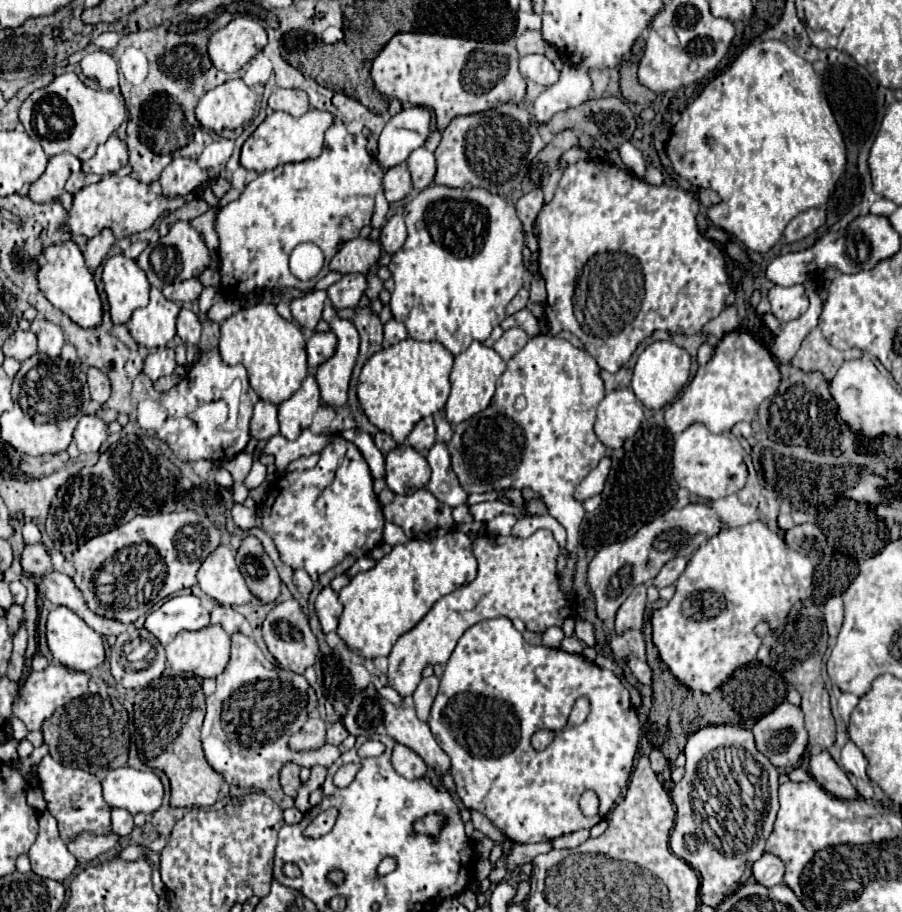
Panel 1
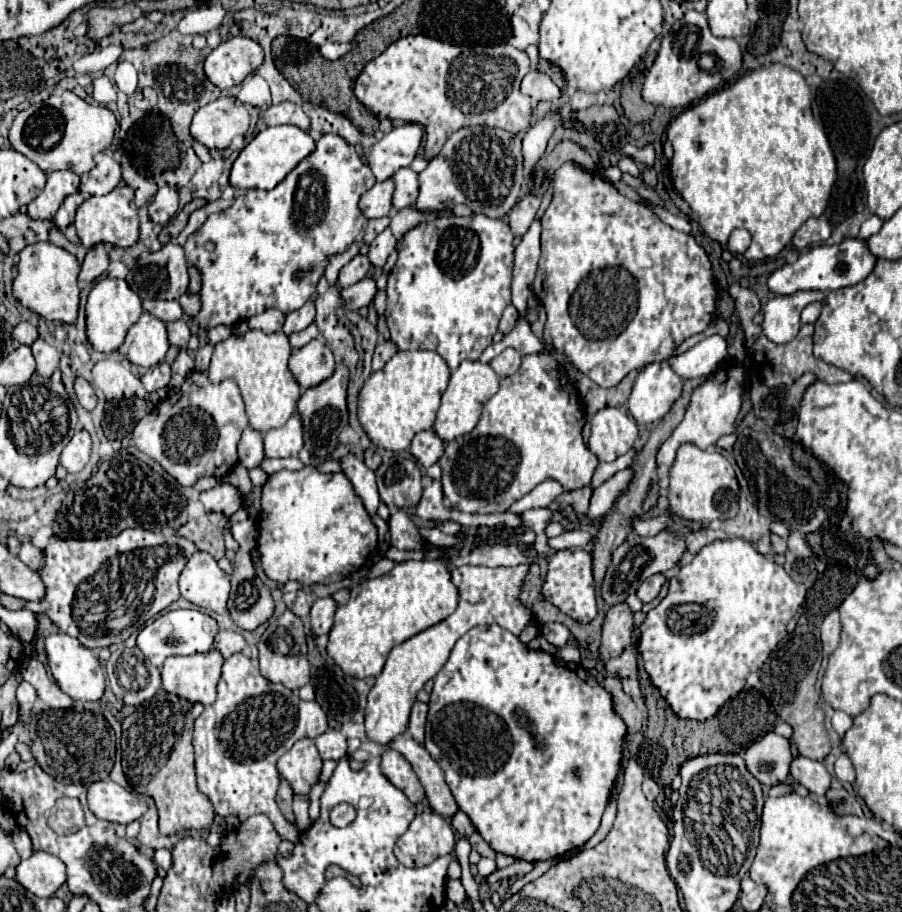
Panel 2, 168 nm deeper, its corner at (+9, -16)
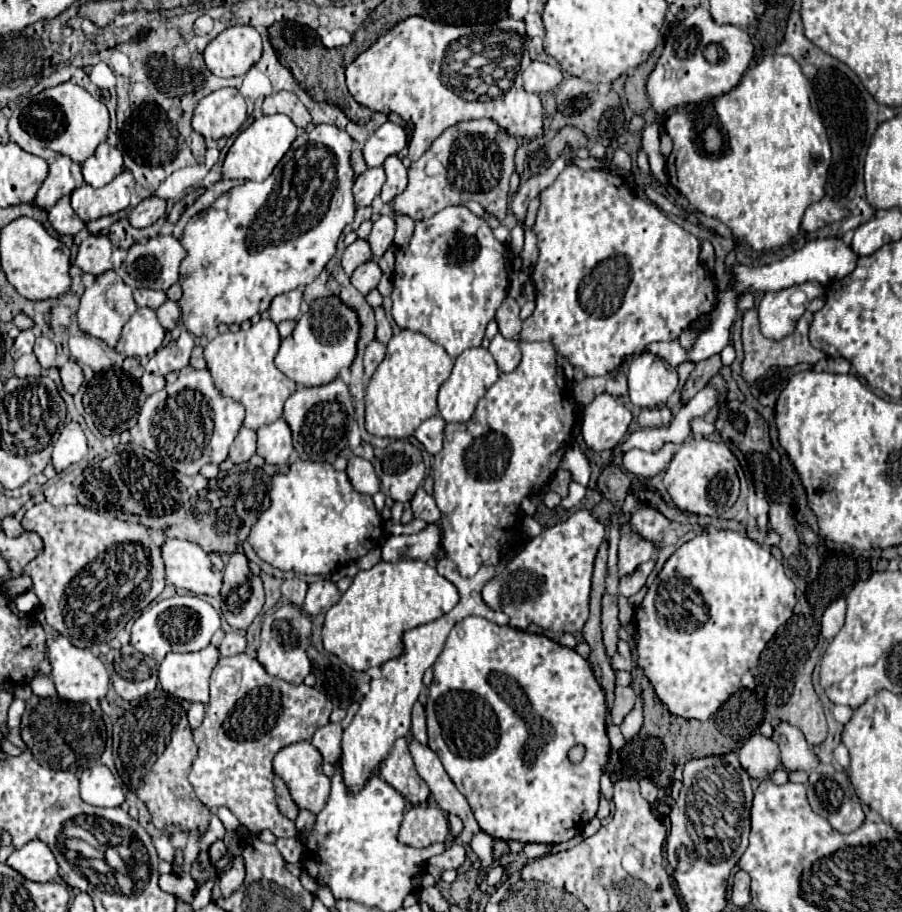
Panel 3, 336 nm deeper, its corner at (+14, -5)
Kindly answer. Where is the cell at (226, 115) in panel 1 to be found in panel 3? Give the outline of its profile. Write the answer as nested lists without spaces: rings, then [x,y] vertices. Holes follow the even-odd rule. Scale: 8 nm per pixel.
[[[234,87],[206,95],[194,109],[192,129],[204,139],[220,139],[236,133],[246,121],[244,97]]]

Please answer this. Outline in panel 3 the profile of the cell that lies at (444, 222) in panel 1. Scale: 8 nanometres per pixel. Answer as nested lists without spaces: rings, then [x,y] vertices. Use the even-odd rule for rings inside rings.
[[[446,207],[436,215],[416,223],[408,245],[396,251],[396,267],[392,273],[392,319],[400,329],[410,329],[426,335],[446,349],[454,359],[468,347],[478,347],[484,339],[486,325],[494,319],[496,309],[506,297],[508,277],[512,273],[512,259],[506,245],[502,245],[490,225],[466,207]]]

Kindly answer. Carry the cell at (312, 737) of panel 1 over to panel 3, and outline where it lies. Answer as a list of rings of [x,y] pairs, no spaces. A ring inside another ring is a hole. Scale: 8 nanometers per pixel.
[[[296,741],[282,747],[274,757],[274,773],[282,777],[294,803],[300,809],[308,809],[312,813],[320,813],[324,809],[330,795],[330,779],[322,773],[322,755],[310,741]]]

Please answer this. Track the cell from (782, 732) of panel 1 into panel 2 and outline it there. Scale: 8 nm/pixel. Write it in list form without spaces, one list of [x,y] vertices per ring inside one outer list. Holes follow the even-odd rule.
[[[769,732],[743,752],[747,770],[767,788],[781,784],[789,776],[789,764],[793,760],[791,744],[787,738]]]

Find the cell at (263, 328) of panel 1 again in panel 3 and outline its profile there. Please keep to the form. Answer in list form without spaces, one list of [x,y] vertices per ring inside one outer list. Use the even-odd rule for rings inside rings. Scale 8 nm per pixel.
[[[268,317],[260,319],[246,331],[226,331],[216,335],[206,347],[204,347],[204,359],[206,367],[222,391],[222,395],[242,403],[246,407],[246,419],[244,425],[250,429],[258,429],[262,425],[274,423],[282,417],[284,401],[296,391],[296,383],[288,379],[276,365],[274,357],[280,349],[280,333],[274,321]]]

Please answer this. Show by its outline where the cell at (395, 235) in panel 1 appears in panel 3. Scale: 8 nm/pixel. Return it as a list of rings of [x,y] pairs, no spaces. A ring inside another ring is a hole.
[[[382,215],[380,219],[374,221],[372,233],[368,237],[368,243],[372,247],[372,255],[374,257],[382,257],[384,251],[390,247],[392,239],[394,239],[394,219],[388,215]]]

